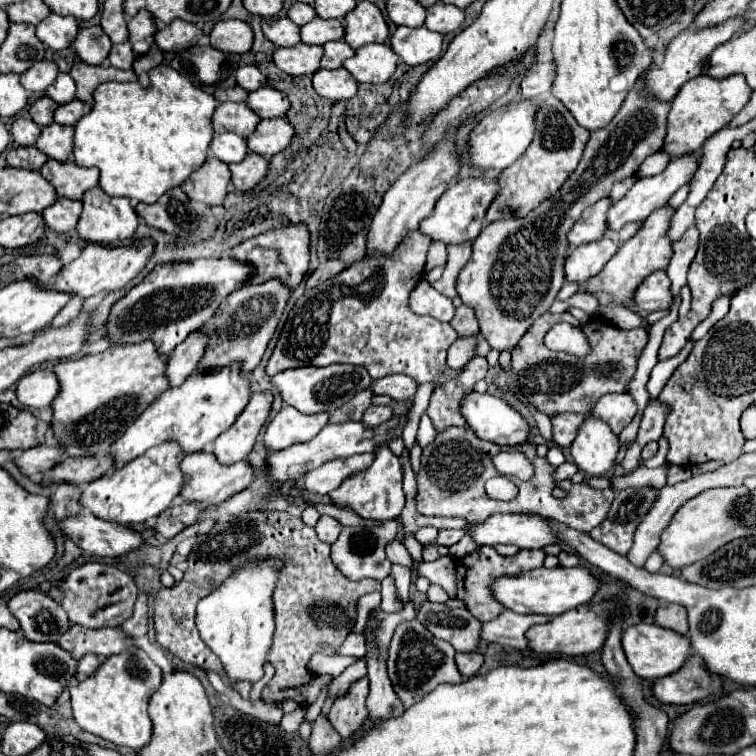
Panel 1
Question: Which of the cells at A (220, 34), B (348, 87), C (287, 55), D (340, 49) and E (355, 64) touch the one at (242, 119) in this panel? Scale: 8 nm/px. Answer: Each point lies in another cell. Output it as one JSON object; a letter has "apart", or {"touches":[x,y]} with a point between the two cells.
{"A":"apart","B":"apart","C":"apart","D":"apart","E":"apart"}

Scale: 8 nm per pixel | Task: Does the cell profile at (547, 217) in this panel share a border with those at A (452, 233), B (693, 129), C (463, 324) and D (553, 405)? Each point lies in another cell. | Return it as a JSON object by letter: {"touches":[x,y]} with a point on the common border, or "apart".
{"A":{"touches":[478,233]},"B":{"touches":[665,126]},"C":{"touches":[474,316]},"D":{"touches":[528,329]}}

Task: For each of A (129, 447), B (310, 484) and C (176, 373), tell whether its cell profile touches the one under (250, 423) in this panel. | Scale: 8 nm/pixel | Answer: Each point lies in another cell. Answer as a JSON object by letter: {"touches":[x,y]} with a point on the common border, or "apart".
{"A":{"touches":[235,420]},"B":"apart","C":"apart"}

